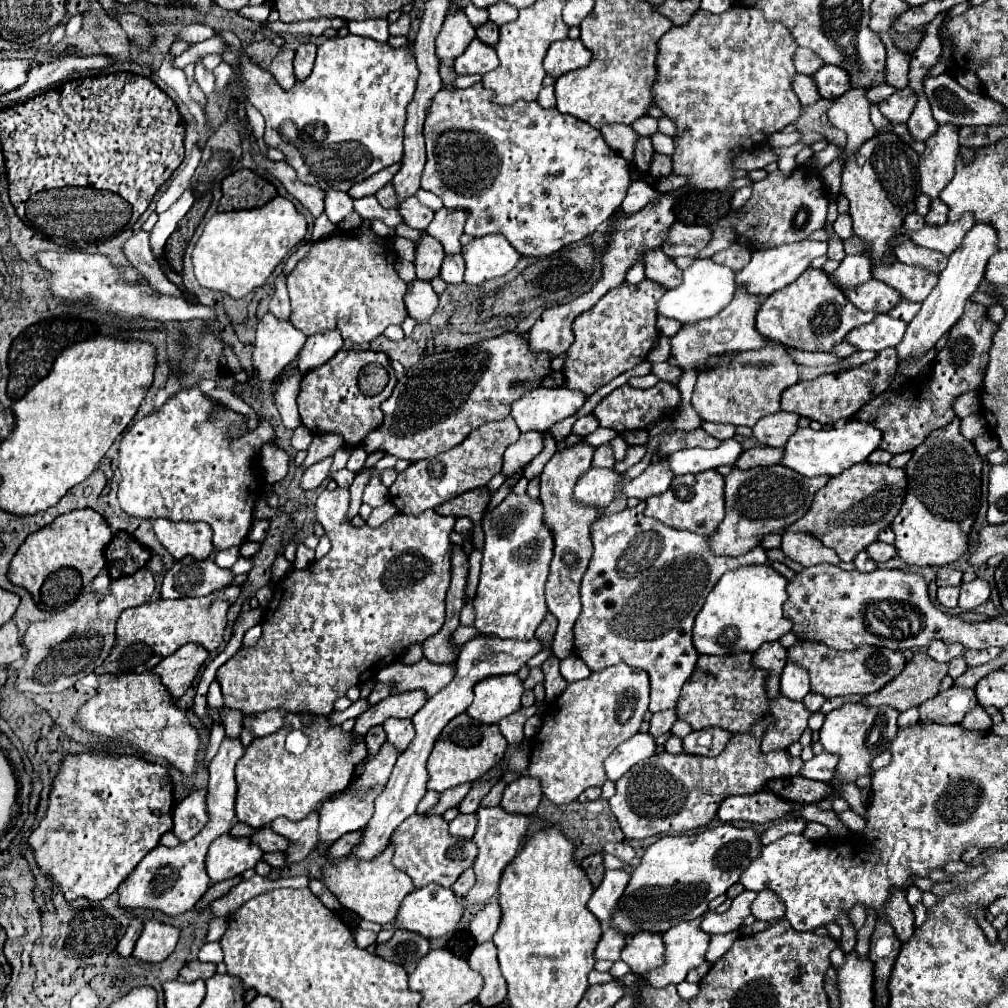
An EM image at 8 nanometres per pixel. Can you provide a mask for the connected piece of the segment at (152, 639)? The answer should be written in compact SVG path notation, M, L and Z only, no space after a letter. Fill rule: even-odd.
M228 586L224 592L214 592L204 598L180 598L180 600L158 600L146 602L142 606L124 610L116 622L118 642L114 644L110 656L96 670L96 674L110 672L146 672L152 670L162 658L174 654L180 646L188 642L202 644L208 652L214 652L224 642L224 628L228 624L228 608L240 596L240 586Z

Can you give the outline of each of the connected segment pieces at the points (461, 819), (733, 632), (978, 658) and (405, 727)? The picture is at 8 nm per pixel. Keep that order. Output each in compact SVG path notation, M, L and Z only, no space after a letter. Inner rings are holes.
M458 814L452 822L450 822L450 834L458 836L458 838L466 838L472 840L474 832L476 832L476 814Z
M770 564L742 566L738 570L724 572L708 594L702 610L694 622L694 646L698 654L740 654L754 652L764 642L778 640L790 632L792 624L782 612L786 600L788 580L778 574Z
M990 648L990 650L966 650L964 652L964 660L966 660L966 666L980 666L980 664L990 662L998 654L1000 654L998 648Z
M386 720L386 724L382 724L388 736L388 742L392 742L396 746L398 752L404 752L406 746L410 744L410 740L414 738L414 726L412 720Z

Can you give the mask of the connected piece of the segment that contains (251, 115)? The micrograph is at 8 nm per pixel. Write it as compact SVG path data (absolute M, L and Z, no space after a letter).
M246 103L245 111L247 118L250 121L250 125L252 126L254 136L256 136L258 145L260 146L260 150L262 150L262 154L266 156L266 144L264 144L264 140L263 140L264 131L265 131L264 117L250 103Z

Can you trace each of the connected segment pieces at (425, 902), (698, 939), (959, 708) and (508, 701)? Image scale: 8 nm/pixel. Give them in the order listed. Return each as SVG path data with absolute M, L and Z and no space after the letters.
M430 884L426 888L414 890L412 894L408 894L402 900L400 912L396 916L396 926L418 932L424 938L440 938L440 936L448 934L450 930L454 930L460 924L462 916L464 916L462 898L456 896L452 888L442 888L440 884Z
M702 918L692 922L682 922L664 932L666 938L666 964L662 968L650 970L644 978L654 988L668 984L678 984L686 978L692 968L698 968L706 962L706 950L710 946L712 934L700 928Z
M952 686L946 692L920 704L920 720L932 720L936 724L960 724L964 714L976 706L972 688Z
M516 674L486 678L474 686L476 696L466 714L482 724L498 724L522 708L522 692L524 686Z

